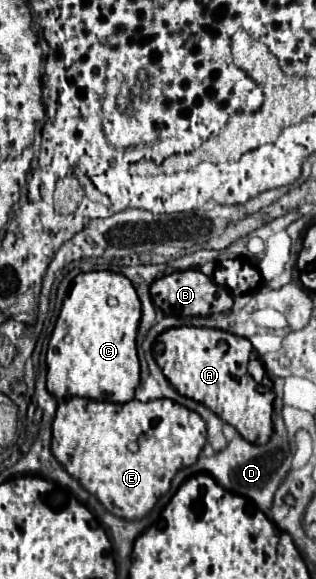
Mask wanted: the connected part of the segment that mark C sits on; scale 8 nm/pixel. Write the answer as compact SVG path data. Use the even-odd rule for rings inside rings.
M110 270L78 274L50 338L46 354L48 392L56 398L82 396L116 404L134 400L134 390L140 384L136 354L140 316L138 294L124 274ZM112 298L116 306L110 306Z

